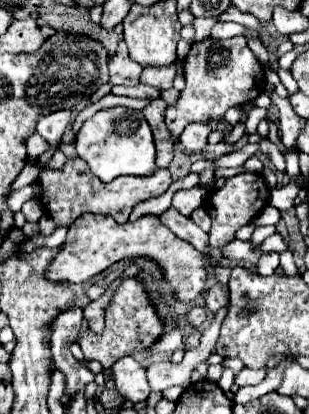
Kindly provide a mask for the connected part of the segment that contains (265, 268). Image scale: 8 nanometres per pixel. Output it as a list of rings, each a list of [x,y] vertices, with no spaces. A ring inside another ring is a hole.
[[[269,252],[269,254],[263,254],[257,262],[257,274],[261,276],[269,276],[277,270],[279,266],[279,254],[277,252]]]

